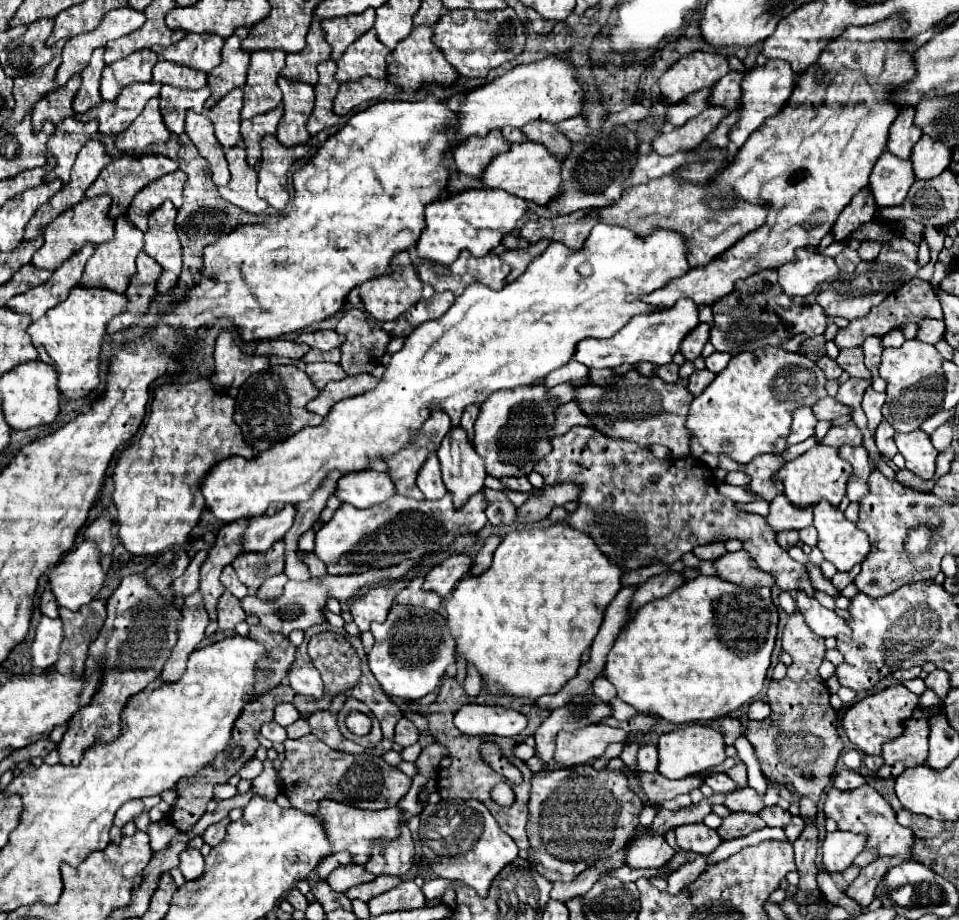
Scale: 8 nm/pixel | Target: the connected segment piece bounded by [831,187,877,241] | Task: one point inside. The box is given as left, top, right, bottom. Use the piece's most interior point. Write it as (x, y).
(862, 209)

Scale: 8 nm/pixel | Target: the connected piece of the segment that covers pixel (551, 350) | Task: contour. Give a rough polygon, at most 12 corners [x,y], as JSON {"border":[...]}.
{"border":[[599,221],[415,327],[373,391],[199,485],[219,521],[307,501],[431,407],[543,381],[653,313],[687,237]]}

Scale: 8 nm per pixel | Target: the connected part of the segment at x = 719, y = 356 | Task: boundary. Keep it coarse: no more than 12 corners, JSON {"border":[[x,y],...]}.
{"border":[[715,351],[705,359],[711,373],[721,373],[731,355]]}

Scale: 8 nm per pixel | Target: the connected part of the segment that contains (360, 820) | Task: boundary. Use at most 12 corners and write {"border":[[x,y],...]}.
{"border":[[321,801],[333,853],[365,865],[397,839],[403,809],[363,811]]}

